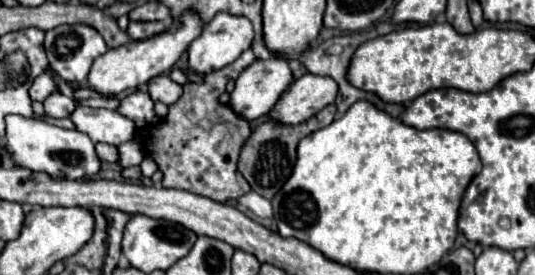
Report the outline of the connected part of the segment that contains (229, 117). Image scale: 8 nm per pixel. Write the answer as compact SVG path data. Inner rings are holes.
M247 49L231 65L205 75L205 83L189 83L183 97L177 103L169 105L167 119L163 119L157 127L145 131L143 147L163 171L163 187L191 191L219 203L239 199L241 195L251 191L247 179L237 169L239 151L247 141L251 127L229 107L221 105L219 95L225 91L227 83L231 79L237 79L239 73L253 61L255 53L253 49ZM199 101L203 101L203 105L199 105Z

